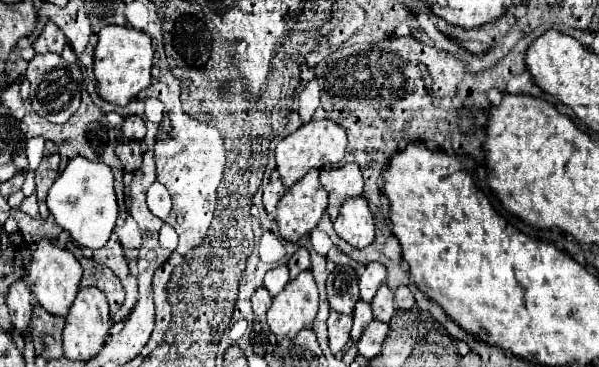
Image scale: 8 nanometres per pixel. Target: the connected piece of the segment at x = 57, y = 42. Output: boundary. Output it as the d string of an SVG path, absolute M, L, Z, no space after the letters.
M47 21L47 25L45 25L43 33L39 35L39 39L35 41L33 49L37 53L49 53L49 51L51 53L61 53L65 45L67 45L67 39L61 33L61 29L53 21Z

